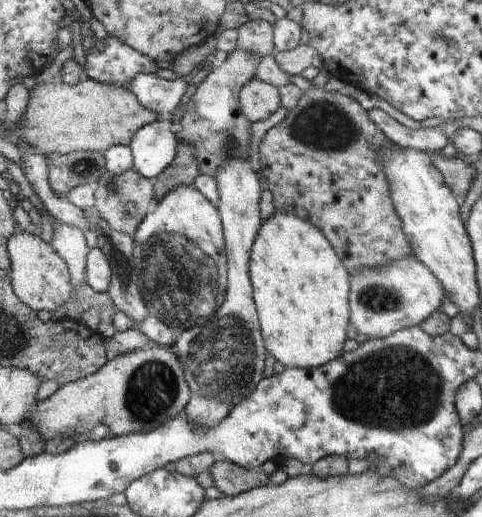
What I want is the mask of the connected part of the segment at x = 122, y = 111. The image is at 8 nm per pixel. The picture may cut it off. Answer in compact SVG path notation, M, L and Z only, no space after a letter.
M82 76L77 83L72 84L55 79L37 84L32 89L27 114L22 119L23 125L19 127L18 139L23 145L28 143L34 151L46 156L53 152L105 152L114 145L129 146L139 130L159 118L158 114L144 107L130 89L102 84L87 76Z

